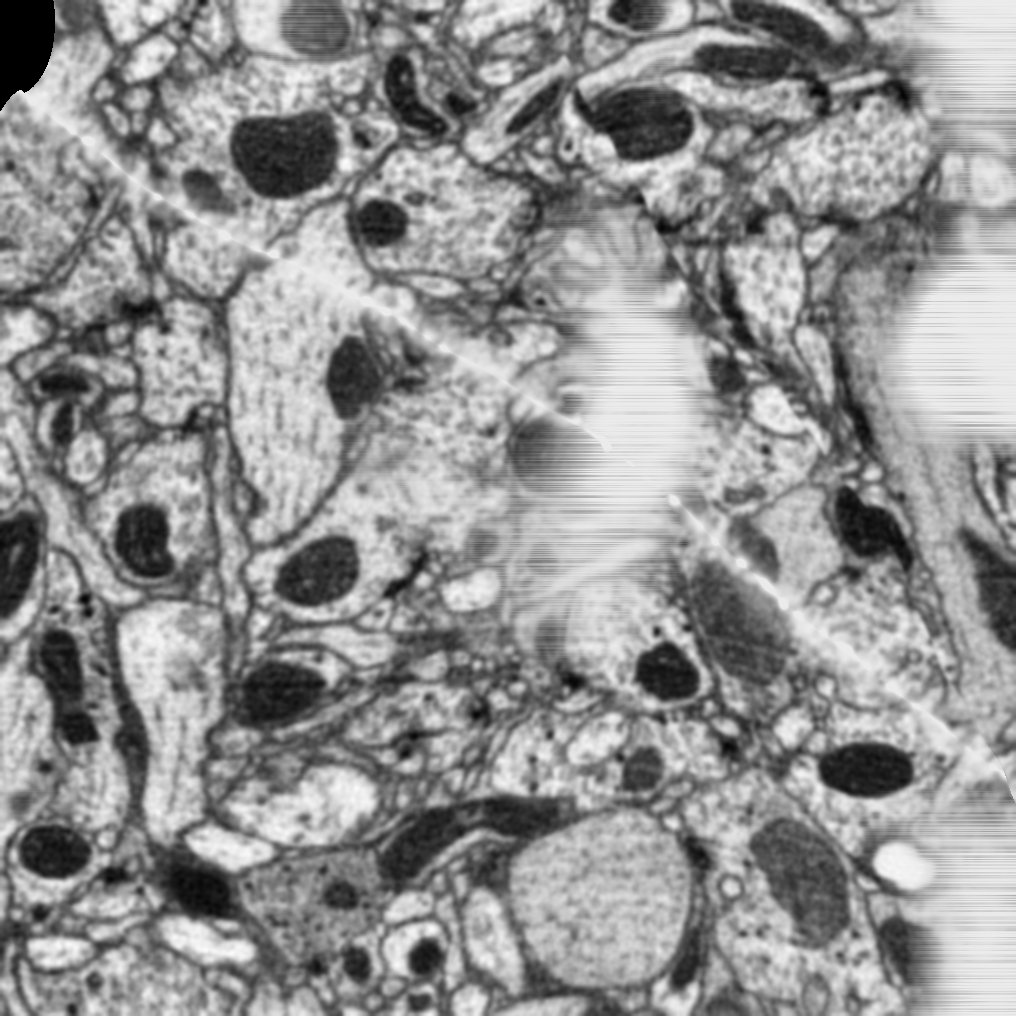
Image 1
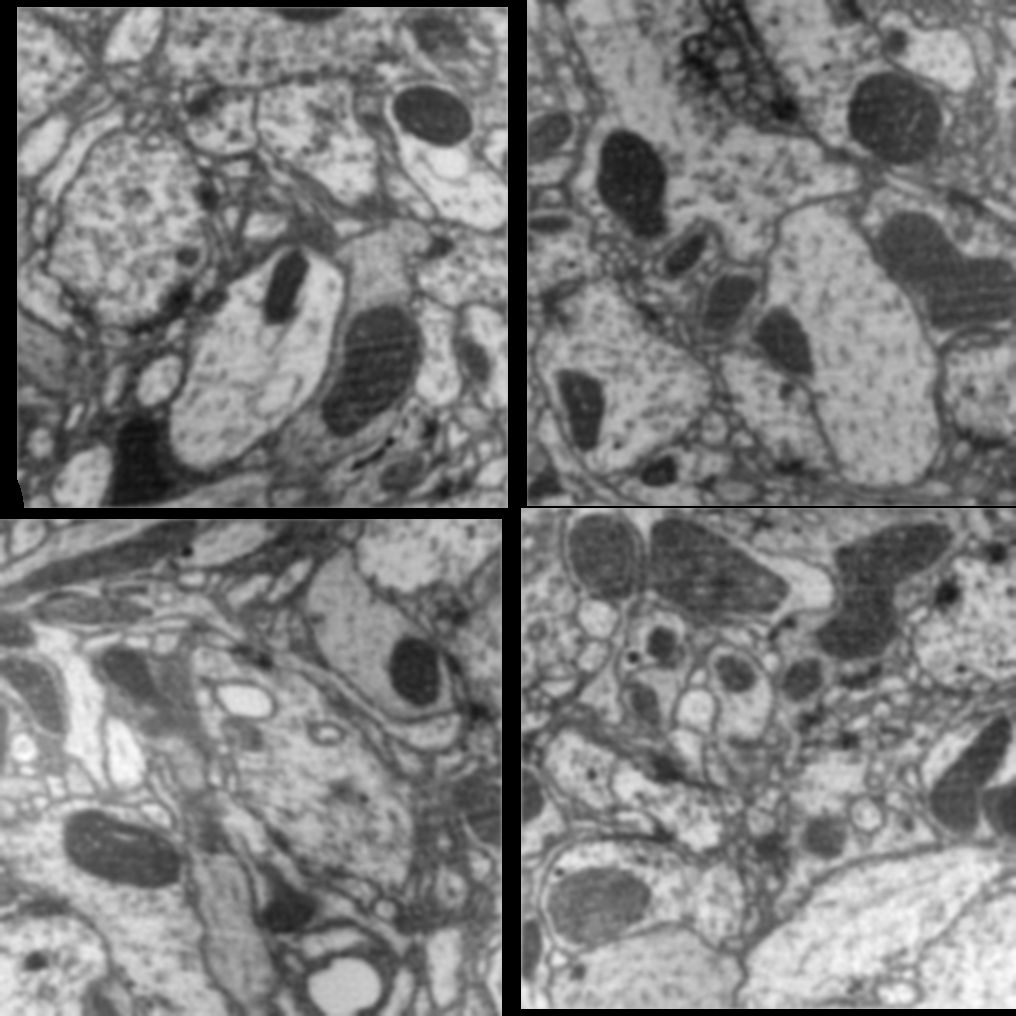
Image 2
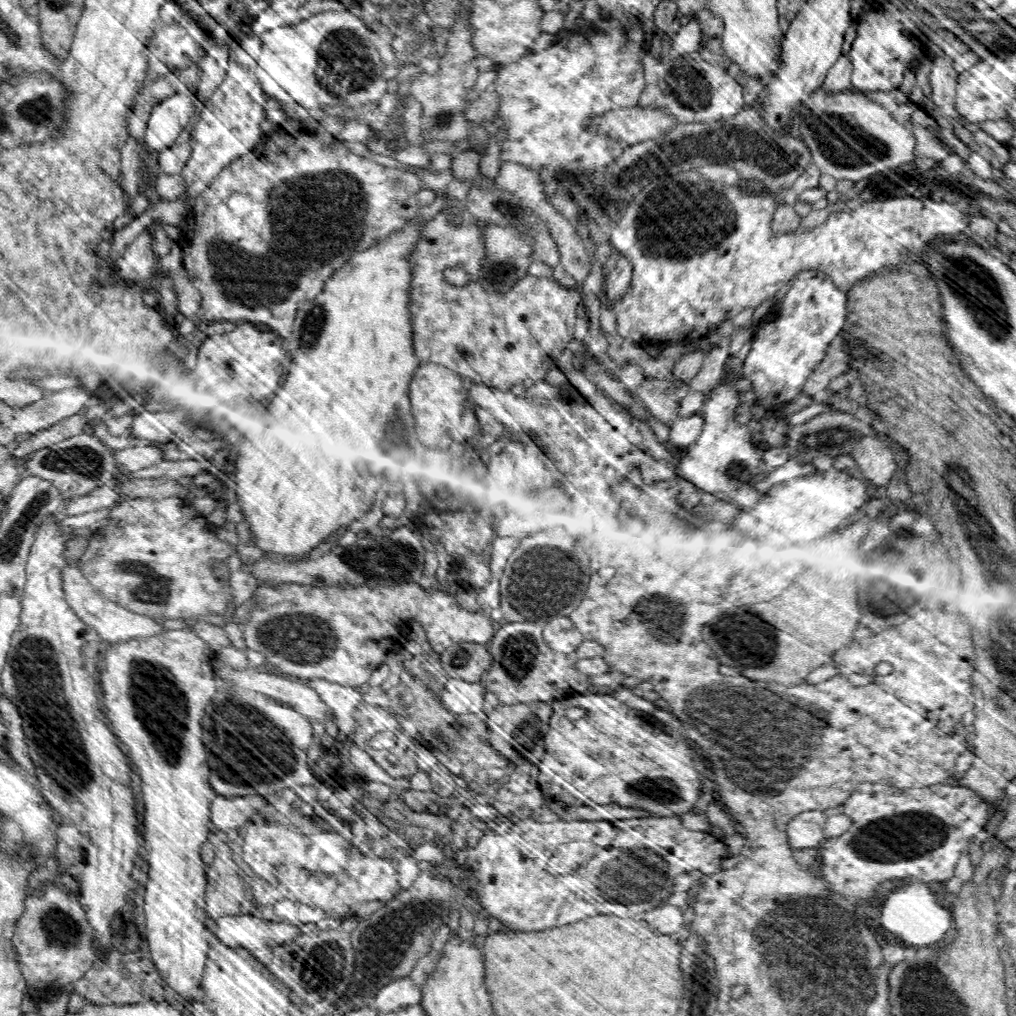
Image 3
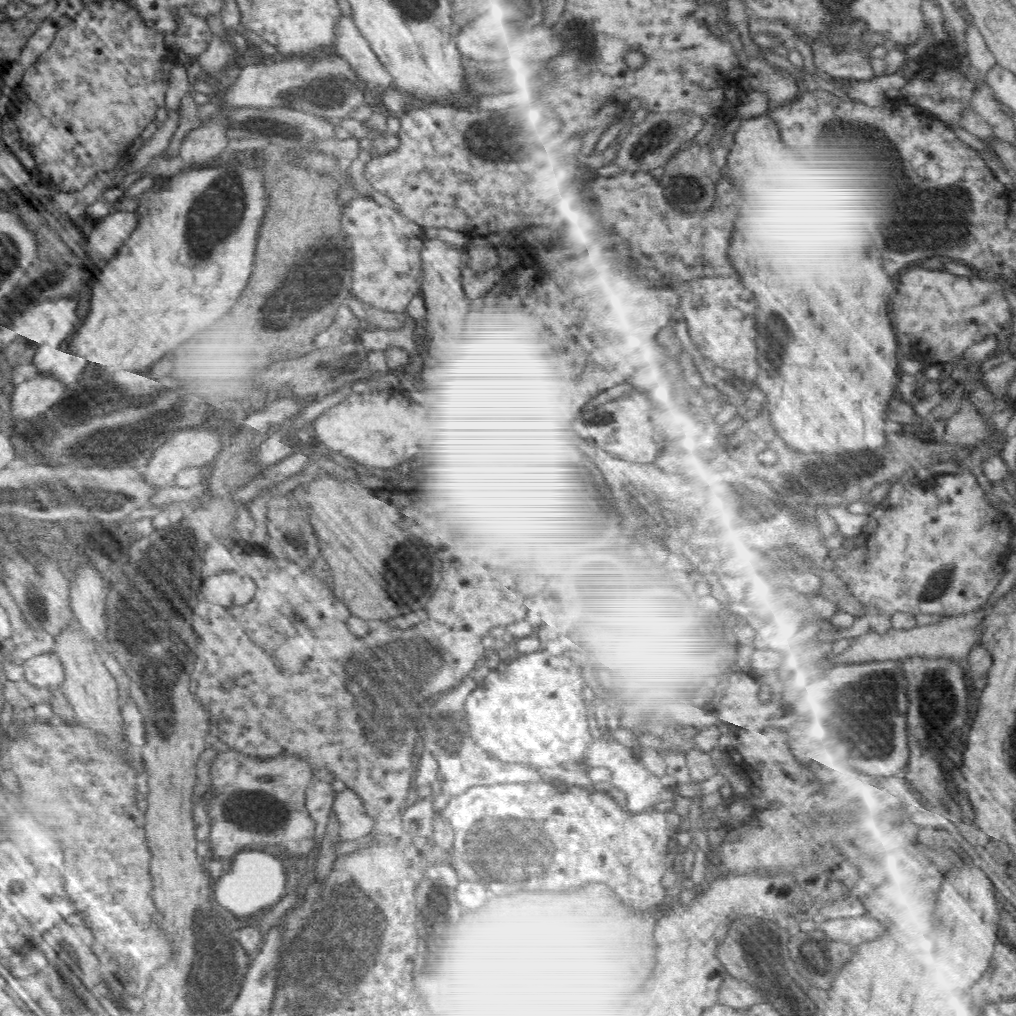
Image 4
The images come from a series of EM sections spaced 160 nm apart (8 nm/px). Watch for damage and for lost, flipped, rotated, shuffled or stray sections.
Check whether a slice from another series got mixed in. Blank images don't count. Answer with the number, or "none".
none

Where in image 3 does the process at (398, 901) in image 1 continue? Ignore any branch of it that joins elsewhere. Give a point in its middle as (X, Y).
(400, 992)

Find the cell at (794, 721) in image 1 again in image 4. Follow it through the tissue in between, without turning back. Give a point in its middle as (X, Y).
(355, 825)

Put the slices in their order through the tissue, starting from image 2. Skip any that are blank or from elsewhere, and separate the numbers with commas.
2, 4, 3, 1

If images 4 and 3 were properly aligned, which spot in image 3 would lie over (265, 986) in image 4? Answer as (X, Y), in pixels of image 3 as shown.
(877, 1005)

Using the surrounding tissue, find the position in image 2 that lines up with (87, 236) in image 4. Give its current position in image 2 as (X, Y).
(141, 363)

